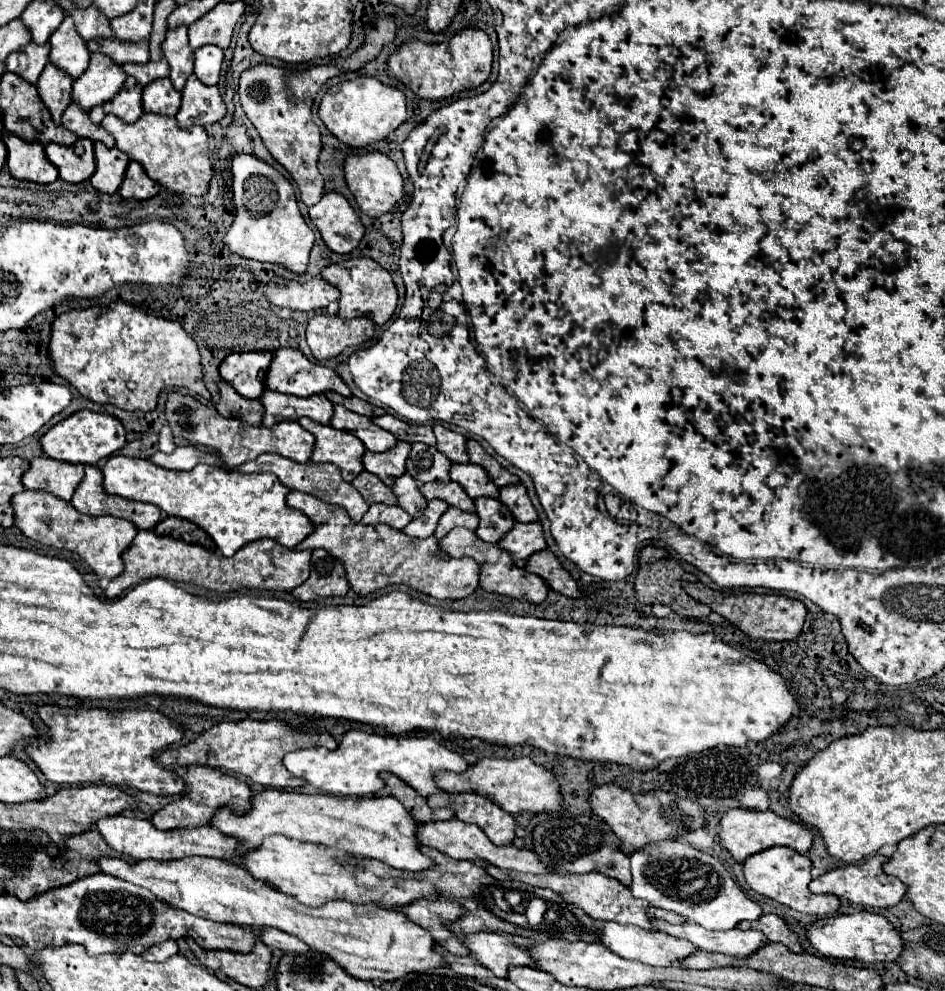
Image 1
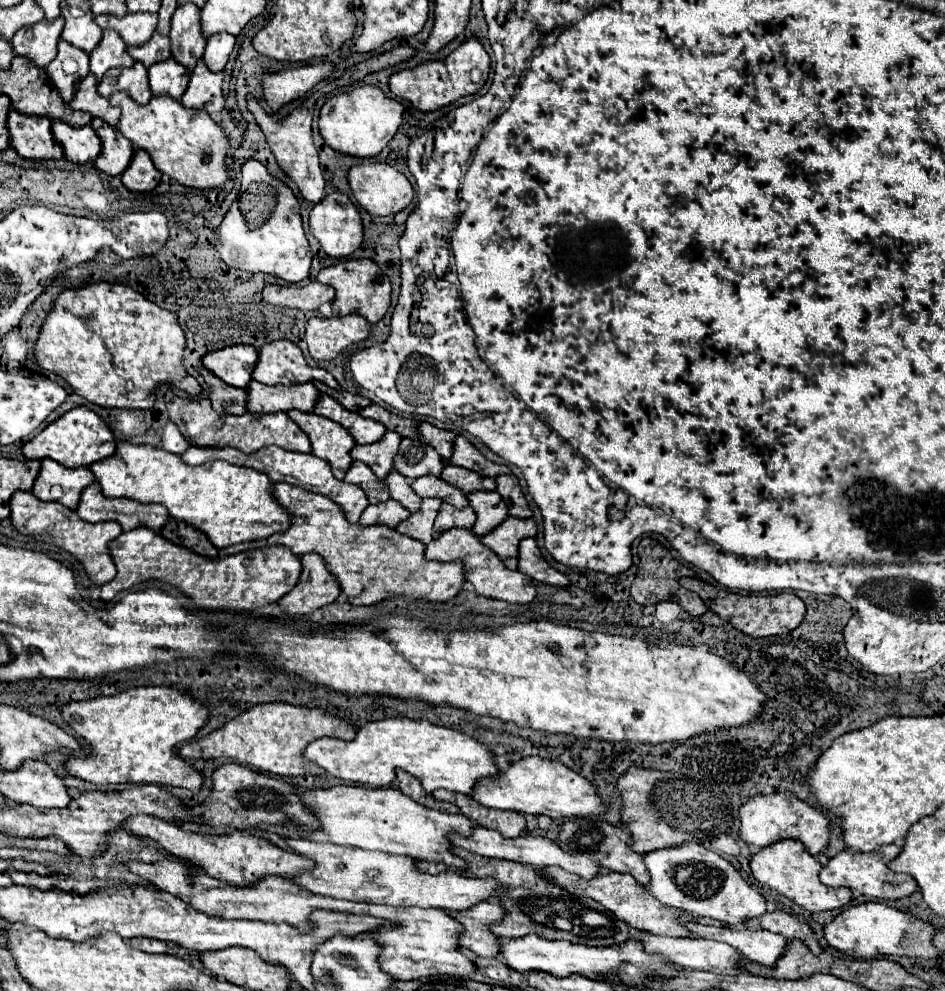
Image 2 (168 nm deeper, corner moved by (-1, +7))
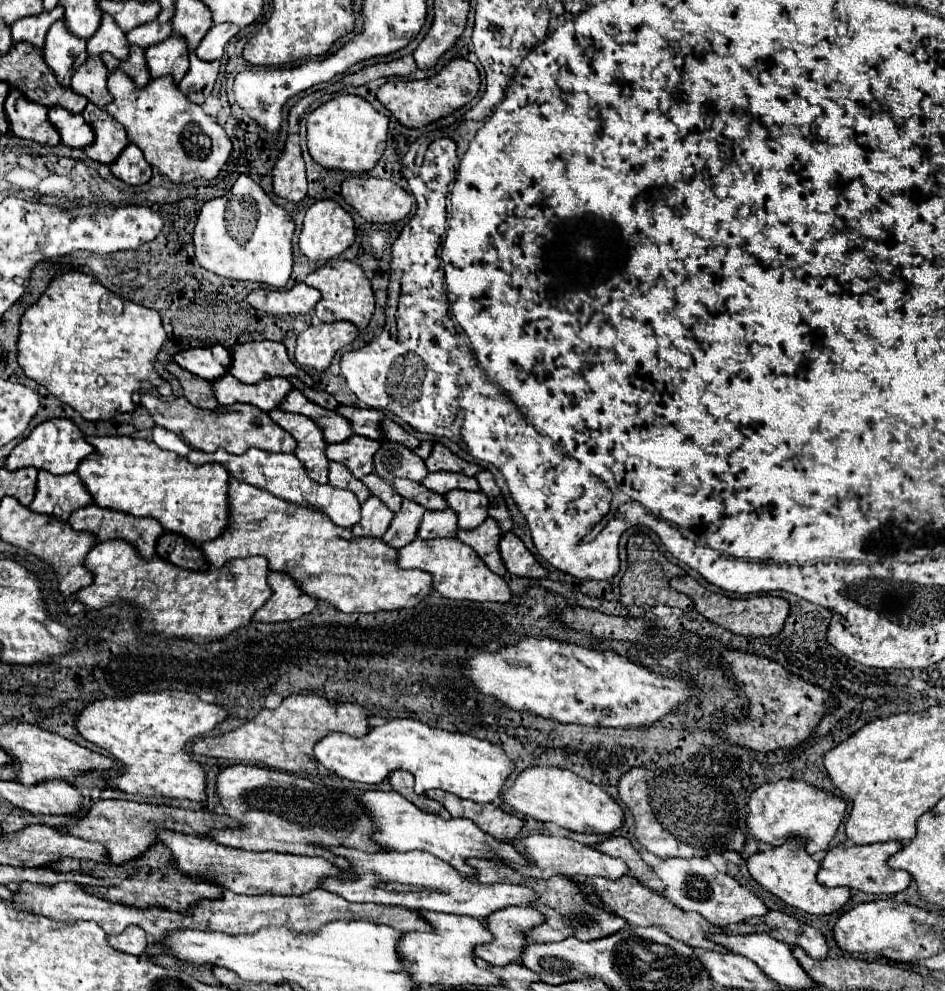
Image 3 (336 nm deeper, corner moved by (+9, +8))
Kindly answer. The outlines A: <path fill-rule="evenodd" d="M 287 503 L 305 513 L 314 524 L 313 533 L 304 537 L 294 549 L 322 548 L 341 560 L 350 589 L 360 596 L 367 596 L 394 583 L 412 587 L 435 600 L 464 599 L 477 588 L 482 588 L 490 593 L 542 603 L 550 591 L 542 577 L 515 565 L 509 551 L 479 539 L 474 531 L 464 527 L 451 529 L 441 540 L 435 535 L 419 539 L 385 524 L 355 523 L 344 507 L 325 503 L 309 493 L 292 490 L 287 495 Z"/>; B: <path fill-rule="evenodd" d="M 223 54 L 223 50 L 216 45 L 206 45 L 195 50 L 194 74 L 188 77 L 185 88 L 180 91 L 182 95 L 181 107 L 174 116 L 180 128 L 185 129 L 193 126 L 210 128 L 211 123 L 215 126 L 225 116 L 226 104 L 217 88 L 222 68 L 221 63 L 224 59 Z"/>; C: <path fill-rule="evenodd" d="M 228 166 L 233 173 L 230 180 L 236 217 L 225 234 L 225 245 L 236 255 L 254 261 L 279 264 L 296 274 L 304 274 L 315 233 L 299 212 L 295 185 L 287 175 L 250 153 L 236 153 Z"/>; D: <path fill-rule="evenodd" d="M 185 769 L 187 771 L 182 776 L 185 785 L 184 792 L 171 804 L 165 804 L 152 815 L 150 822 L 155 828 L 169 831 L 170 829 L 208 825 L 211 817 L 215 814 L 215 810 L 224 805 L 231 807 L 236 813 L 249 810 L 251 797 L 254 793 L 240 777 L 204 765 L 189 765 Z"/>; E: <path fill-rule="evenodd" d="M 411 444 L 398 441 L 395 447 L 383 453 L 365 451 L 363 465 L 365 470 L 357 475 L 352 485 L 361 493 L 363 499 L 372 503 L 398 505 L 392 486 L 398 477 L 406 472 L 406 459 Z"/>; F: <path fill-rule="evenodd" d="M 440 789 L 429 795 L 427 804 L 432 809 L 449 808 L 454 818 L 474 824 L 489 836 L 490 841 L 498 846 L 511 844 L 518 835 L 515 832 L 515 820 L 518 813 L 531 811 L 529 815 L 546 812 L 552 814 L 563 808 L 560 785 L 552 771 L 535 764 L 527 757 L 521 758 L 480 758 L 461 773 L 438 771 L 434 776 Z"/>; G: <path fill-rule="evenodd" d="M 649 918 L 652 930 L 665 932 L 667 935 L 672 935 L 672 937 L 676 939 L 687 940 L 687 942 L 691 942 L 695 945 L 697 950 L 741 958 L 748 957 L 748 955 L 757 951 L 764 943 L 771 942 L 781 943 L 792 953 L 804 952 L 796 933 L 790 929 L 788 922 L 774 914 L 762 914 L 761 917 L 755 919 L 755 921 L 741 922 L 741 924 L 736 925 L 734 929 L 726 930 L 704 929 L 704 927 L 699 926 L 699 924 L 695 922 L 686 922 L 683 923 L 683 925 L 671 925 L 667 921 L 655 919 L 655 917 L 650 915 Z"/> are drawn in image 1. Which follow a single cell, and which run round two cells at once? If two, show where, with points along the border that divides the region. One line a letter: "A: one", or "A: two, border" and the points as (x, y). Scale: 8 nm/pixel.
A: two, border (440, 540), (438, 544), (444, 552), (455, 557), (470, 556), (480, 566), (480, 587)
B: two, border (193, 74), (205, 84), (216, 86)
C: one
D: one
E: two, border (365, 470), (372, 472), (391, 487)
F: two, border (440, 790), (482, 794), (515, 817)
G: two, border (735, 926), (741, 929), (752, 928), (758, 930), (767, 941)

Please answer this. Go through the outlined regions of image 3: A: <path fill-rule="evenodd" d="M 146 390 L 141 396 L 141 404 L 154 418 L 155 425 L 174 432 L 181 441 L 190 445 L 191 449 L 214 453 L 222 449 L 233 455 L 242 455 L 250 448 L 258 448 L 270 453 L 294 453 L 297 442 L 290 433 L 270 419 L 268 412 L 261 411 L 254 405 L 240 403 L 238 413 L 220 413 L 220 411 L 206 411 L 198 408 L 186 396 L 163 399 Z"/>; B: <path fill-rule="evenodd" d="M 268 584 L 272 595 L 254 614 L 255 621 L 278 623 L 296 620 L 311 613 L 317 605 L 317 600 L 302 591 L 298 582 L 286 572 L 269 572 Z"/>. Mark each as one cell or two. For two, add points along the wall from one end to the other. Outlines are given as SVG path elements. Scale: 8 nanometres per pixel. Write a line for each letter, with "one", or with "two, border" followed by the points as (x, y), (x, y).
A: one
B: one

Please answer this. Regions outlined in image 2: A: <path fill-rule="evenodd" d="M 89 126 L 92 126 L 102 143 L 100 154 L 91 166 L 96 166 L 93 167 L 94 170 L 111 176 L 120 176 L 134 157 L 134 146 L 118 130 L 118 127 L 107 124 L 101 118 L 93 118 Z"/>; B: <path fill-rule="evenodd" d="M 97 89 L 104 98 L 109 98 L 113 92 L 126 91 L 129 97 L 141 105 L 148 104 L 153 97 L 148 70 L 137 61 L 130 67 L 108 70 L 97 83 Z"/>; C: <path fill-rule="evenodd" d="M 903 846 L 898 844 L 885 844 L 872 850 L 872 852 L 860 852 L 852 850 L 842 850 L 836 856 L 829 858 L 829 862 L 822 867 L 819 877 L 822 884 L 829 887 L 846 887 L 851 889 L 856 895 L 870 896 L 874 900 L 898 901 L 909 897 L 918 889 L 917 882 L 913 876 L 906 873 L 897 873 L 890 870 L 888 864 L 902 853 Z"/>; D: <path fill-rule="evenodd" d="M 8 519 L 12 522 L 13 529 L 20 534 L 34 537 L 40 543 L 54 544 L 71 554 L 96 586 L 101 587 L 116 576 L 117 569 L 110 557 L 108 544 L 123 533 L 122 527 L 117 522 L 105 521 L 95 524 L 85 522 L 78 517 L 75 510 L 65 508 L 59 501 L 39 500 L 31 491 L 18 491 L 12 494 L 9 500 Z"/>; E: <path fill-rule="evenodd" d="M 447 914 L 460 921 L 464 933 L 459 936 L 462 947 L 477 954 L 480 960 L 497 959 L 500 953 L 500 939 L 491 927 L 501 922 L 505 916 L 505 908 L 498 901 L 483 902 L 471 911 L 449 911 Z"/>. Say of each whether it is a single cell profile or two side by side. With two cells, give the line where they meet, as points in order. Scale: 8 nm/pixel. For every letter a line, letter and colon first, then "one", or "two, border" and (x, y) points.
A: one
B: one
C: one
D: one
E: one

